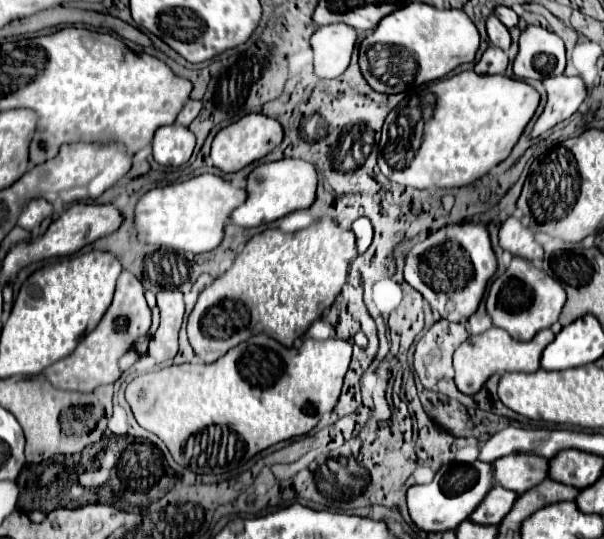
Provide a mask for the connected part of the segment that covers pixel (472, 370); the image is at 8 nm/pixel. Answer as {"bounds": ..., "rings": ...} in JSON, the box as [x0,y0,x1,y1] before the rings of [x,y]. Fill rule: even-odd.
{"bounds":[453,327,555,395],"rings":[[[491,327],[489,331],[481,333],[481,335],[473,335],[469,337],[463,345],[457,347],[455,355],[453,355],[453,367],[455,367],[455,385],[461,393],[465,395],[475,395],[485,381],[499,373],[507,373],[507,371],[523,371],[523,373],[535,373],[541,367],[541,353],[543,349],[555,339],[551,329],[543,329],[539,331],[531,341],[527,343],[519,343],[515,341],[507,331],[499,329],[499,327]]]}

